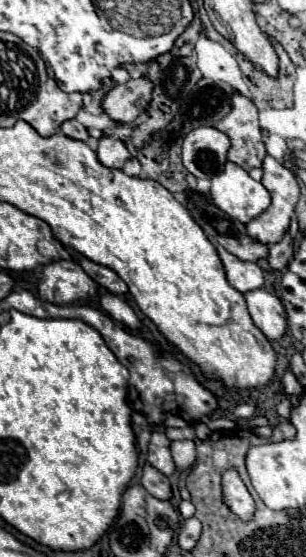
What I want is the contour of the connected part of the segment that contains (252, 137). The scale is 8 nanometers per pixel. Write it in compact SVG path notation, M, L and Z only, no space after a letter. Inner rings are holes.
M232 92L230 112L214 128L230 138L230 162L242 166L244 170L262 166L266 148L262 142L262 130L258 126L258 110L250 98L240 92Z

